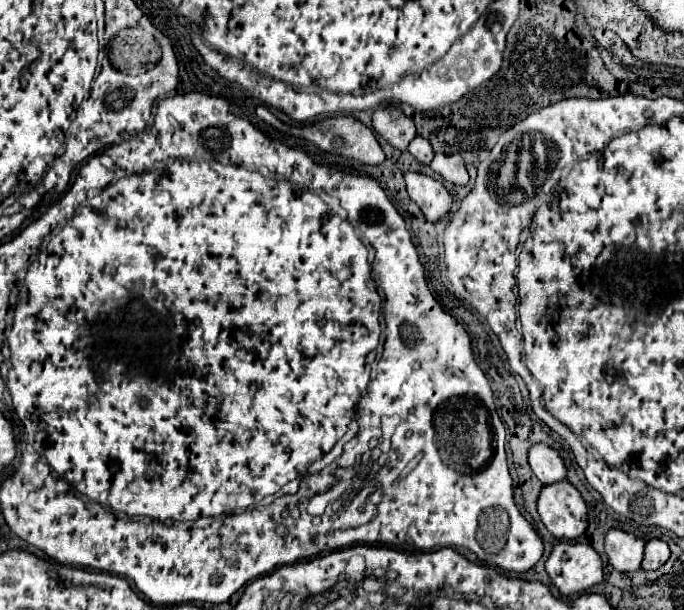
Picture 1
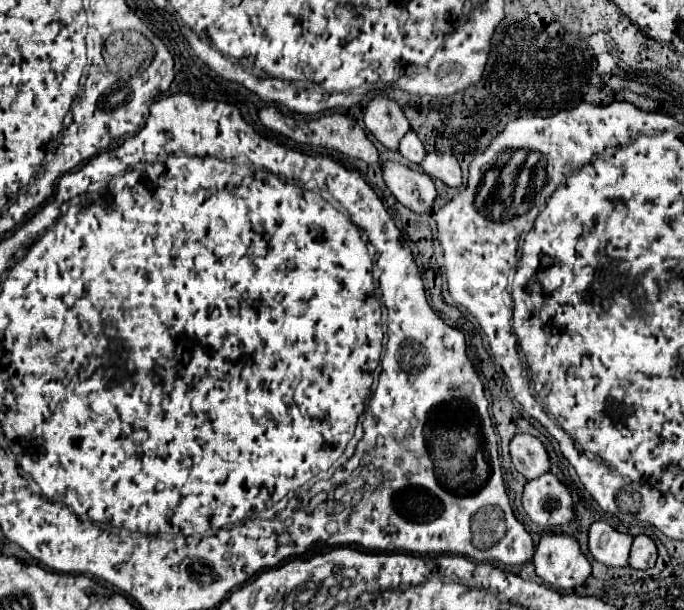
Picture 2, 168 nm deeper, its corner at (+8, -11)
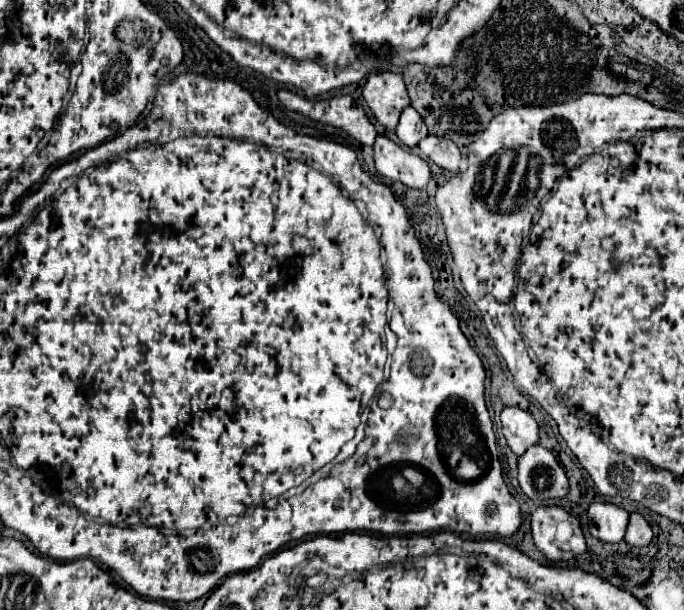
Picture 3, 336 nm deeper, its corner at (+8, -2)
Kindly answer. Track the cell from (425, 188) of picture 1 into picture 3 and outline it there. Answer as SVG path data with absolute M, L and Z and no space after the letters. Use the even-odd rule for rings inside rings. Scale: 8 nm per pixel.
M377 136L373 150L375 166L381 176L401 182L413 190L423 190L431 180L429 164L421 156L399 148L387 136Z

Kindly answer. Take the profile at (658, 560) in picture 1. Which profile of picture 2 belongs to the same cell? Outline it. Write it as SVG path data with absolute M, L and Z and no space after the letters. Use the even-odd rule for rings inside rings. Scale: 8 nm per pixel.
M637 535L631 545L629 553L629 565L633 569L649 569L657 561L657 547L651 537L647 535Z

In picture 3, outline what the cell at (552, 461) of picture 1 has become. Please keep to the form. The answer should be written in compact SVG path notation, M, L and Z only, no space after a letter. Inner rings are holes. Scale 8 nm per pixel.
M503 408L501 424L507 444L517 456L523 456L531 446L539 444L539 424L525 410Z

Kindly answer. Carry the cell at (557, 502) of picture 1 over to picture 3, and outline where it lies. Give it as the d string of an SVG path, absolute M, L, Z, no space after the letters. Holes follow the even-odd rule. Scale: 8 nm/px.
M533 446L519 458L519 486L535 502L557 502L569 492L565 470L543 446Z

